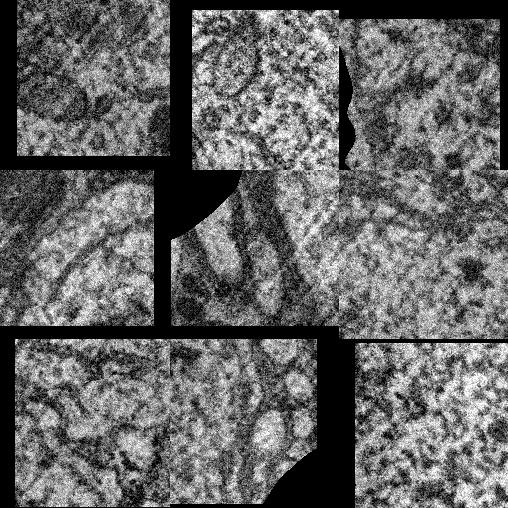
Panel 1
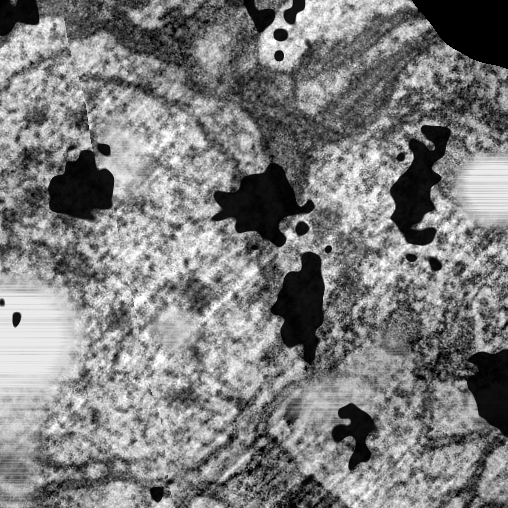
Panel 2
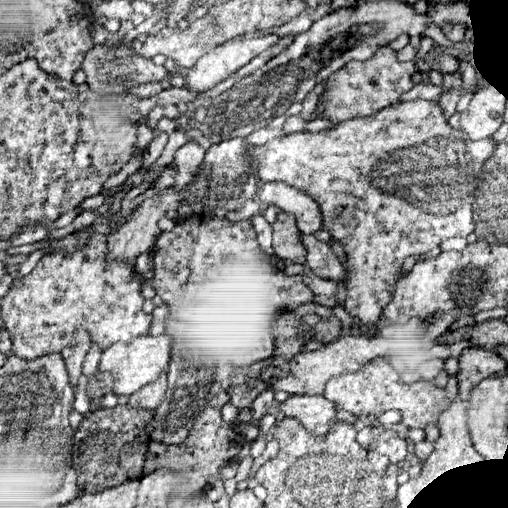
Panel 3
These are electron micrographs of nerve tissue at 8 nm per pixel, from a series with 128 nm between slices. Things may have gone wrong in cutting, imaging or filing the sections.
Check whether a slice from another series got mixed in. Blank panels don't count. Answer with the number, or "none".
3

